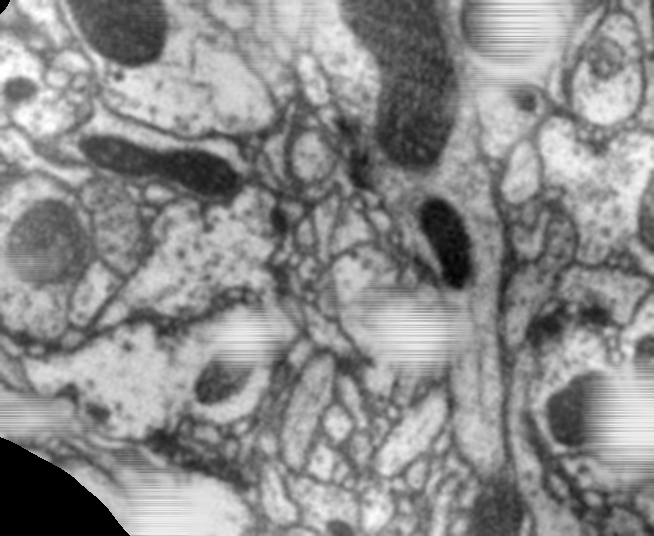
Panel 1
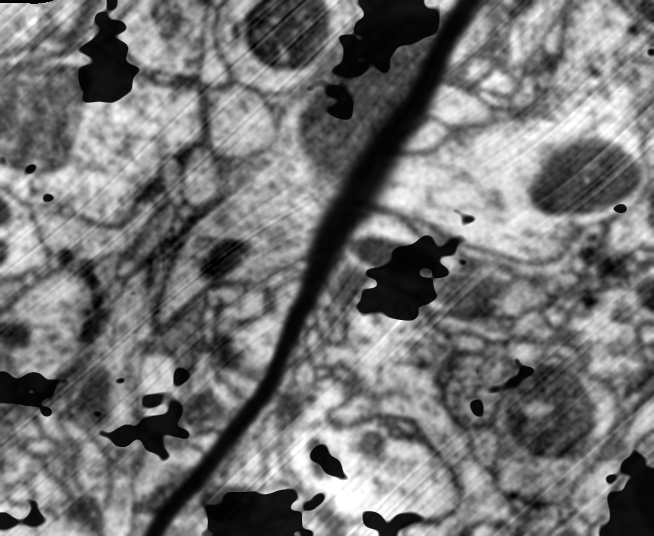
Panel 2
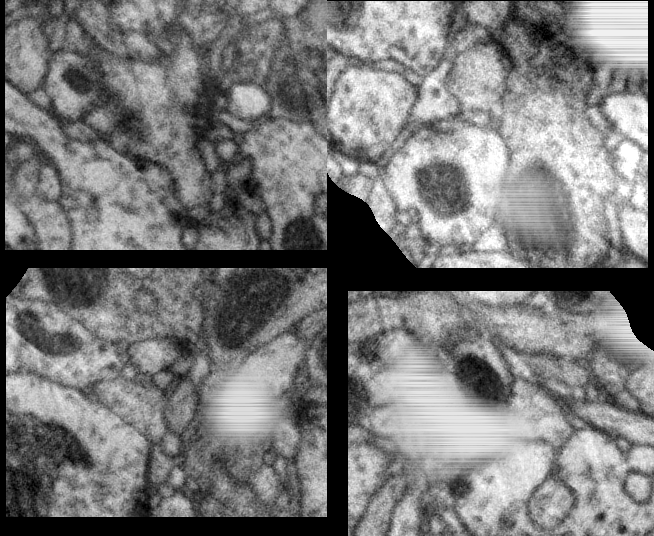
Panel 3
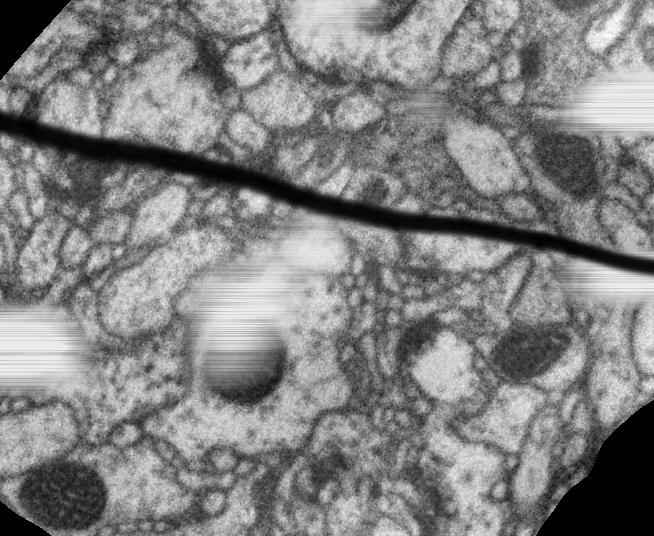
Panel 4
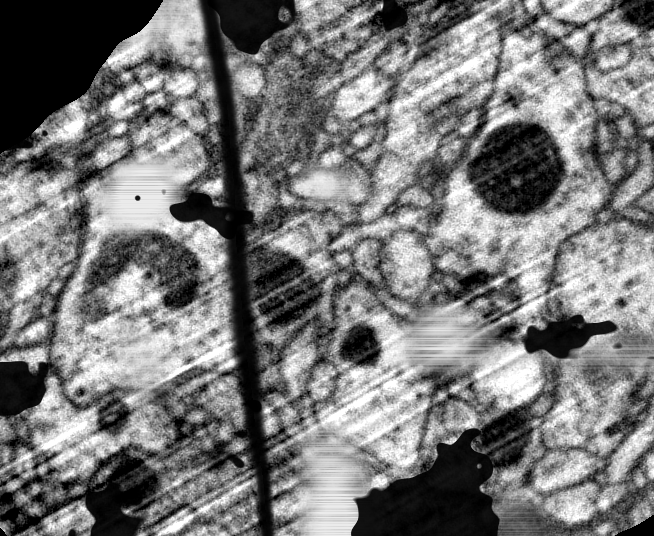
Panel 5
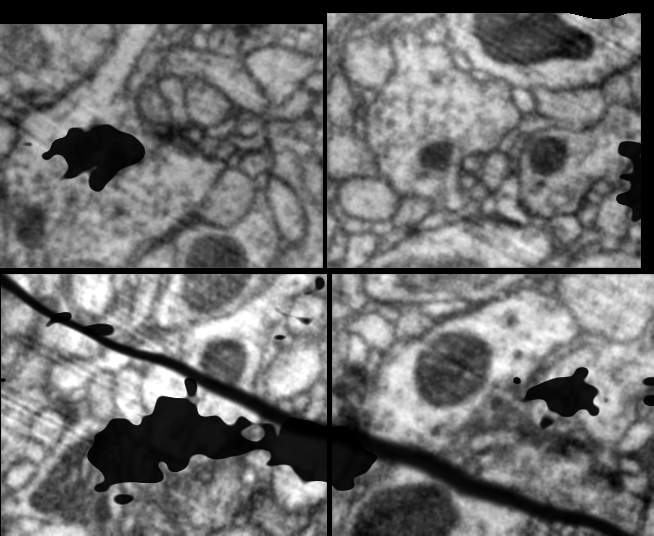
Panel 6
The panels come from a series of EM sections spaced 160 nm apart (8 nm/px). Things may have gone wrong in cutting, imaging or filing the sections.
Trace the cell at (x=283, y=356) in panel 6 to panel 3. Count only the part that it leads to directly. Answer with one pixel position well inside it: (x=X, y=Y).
(x=23, y=46)

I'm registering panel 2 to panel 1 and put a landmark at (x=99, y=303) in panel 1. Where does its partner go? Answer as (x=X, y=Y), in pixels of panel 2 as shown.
(x=468, y=435)

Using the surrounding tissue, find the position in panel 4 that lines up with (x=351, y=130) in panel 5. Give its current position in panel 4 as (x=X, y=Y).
(x=211, y=192)

